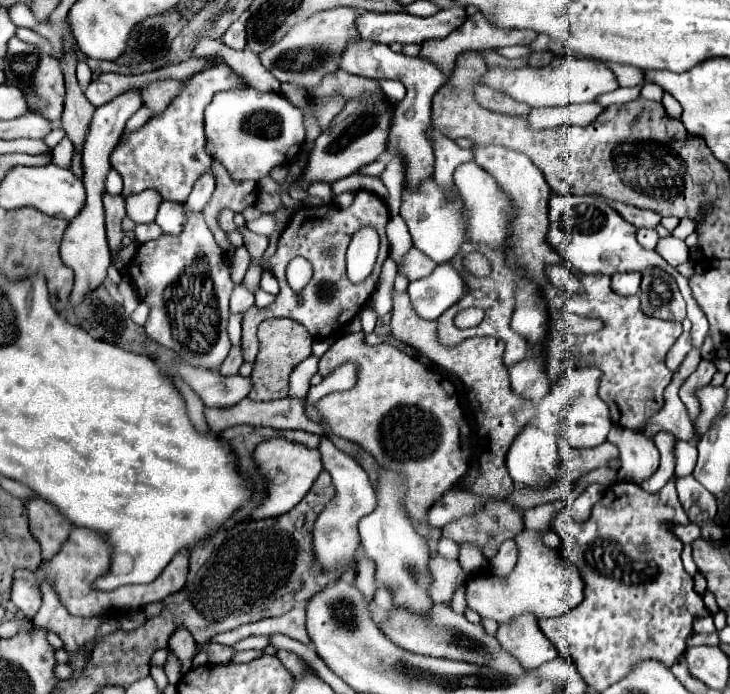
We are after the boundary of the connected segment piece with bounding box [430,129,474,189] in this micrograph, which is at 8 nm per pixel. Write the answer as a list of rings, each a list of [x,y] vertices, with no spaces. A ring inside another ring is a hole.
[[[430,129],[430,137],[434,137],[434,155],[436,155],[436,165],[434,165],[434,179],[452,189],[452,173],[458,165],[470,161],[474,157],[472,149],[462,149],[458,147],[452,139],[448,139],[446,135],[438,133],[436,129]]]

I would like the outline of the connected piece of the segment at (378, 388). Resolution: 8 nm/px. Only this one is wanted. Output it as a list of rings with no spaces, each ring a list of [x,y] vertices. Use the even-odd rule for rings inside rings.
[[[362,331],[346,333],[334,341],[328,353],[320,359],[320,375],[332,373],[346,361],[354,361],[358,365],[358,383],[350,391],[330,393],[316,401],[314,407],[322,421],[312,421],[306,415],[304,401],[294,397],[276,401],[252,401],[246,397],[230,409],[206,407],[206,421],[214,433],[222,433],[232,425],[244,423],[274,429],[304,429],[310,433],[332,431],[354,441],[368,451],[378,465],[406,475],[406,512],[411,519],[426,524],[430,509],[466,475],[470,463],[468,443],[471,428],[460,408],[455,385],[440,371],[430,369],[422,361],[404,355],[388,343],[374,347],[366,345]],[[432,379],[436,379],[436,383],[432,383]]]

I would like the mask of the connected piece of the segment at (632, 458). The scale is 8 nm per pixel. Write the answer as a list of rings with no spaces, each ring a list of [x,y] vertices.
[[[614,425],[616,429],[610,429],[608,441],[618,445],[622,467],[618,471],[618,481],[628,481],[642,485],[648,477],[654,475],[660,463],[660,453],[654,447],[652,439],[634,433],[630,429],[622,429]]]

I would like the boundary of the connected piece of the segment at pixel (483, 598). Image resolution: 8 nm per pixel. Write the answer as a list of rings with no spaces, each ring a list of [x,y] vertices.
[[[522,531],[516,537],[516,543],[518,543],[520,555],[518,555],[516,567],[510,571],[508,577],[496,577],[492,573],[478,573],[478,575],[470,577],[470,581],[466,583],[466,605],[468,605],[468,609],[476,611],[482,619],[494,619],[496,623],[508,623],[514,617],[524,615],[524,613],[532,613],[538,619],[544,619],[544,617],[560,617],[560,615],[568,613],[570,609],[574,609],[582,601],[582,597],[584,597],[582,595],[584,583],[582,583],[580,573],[574,567],[570,567],[562,559],[562,555],[558,551],[554,551],[554,549],[550,549],[550,547],[546,547],[542,543],[542,533]]]

